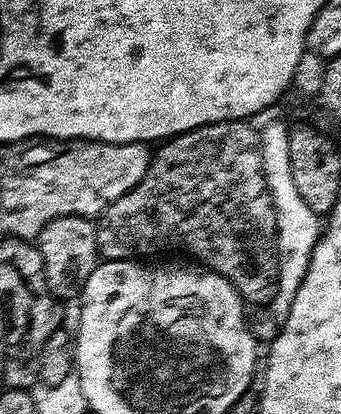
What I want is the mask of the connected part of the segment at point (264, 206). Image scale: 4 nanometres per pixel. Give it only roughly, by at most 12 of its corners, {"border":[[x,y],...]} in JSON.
{"border":[[261,135],[162,140],[96,222],[106,261],[169,244],[268,306],[279,279]]}

